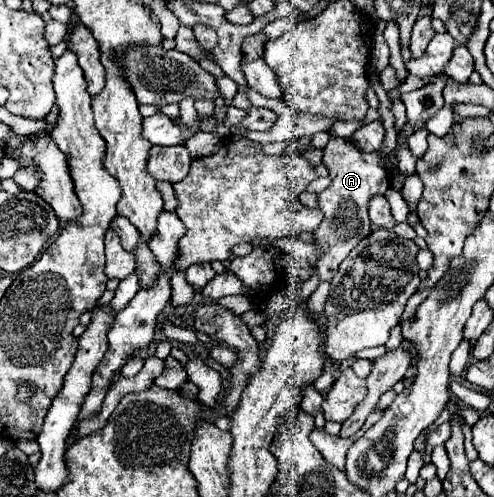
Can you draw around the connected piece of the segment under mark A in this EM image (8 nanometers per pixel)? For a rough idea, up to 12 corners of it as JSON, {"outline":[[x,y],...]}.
{"outline":[[329,138],[331,184],[313,274],[331,280],[371,232],[367,204],[389,188],[377,152]]}

